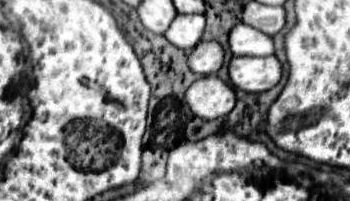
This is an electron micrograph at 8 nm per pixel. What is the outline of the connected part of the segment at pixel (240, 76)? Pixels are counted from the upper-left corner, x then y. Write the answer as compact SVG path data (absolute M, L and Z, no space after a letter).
M232 57L228 75L234 87L248 93L262 93L272 89L282 77L280 61L270 57Z

